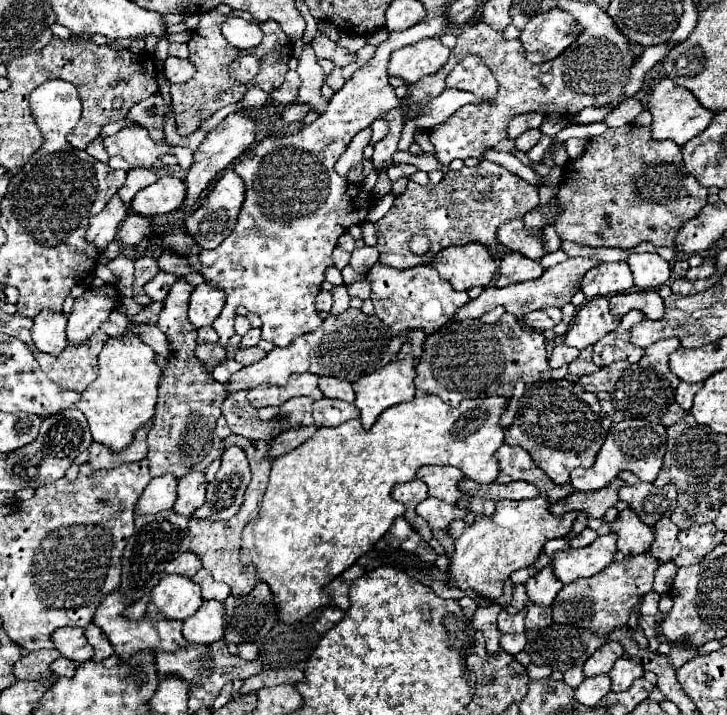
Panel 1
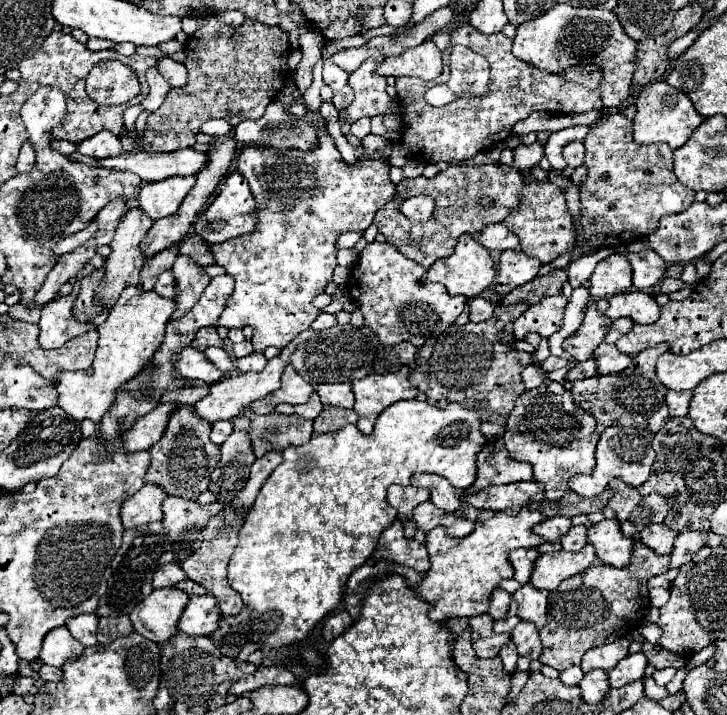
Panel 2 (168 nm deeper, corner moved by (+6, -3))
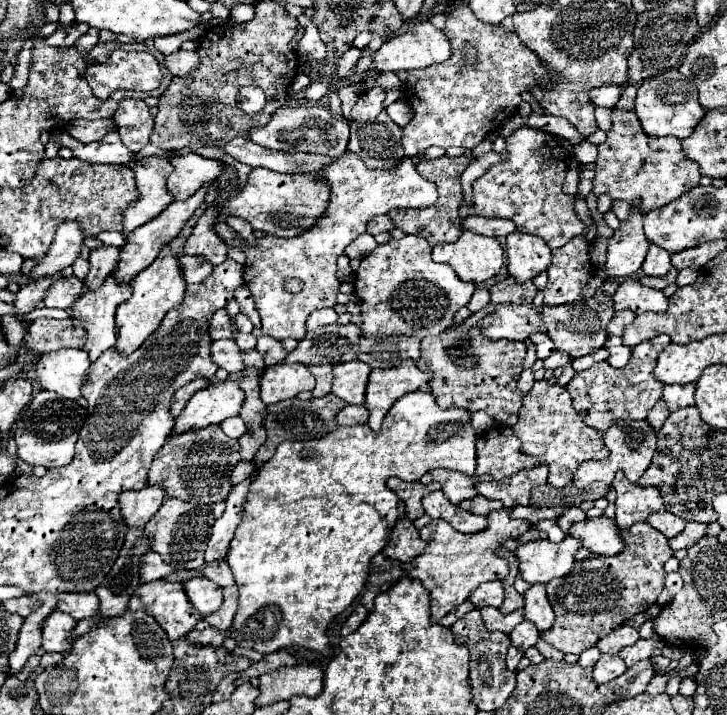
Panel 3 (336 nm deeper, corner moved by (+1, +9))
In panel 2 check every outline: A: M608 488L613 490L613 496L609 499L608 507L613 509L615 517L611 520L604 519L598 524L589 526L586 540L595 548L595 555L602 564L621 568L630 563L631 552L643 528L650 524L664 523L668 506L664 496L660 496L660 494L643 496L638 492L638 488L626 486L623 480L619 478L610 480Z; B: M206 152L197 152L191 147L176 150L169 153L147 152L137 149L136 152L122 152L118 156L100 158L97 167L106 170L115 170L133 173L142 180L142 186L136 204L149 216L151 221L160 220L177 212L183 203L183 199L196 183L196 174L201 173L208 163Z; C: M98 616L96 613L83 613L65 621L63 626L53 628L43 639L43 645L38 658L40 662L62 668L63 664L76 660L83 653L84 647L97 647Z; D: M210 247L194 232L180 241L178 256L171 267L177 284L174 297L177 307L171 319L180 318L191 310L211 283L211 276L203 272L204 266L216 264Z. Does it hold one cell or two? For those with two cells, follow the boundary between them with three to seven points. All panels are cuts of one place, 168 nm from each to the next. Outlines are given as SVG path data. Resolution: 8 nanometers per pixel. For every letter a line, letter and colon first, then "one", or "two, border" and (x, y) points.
A: two, border (615, 517), (620, 530), (625, 535), (635, 539)
B: two, border (195, 175), (168, 175), (157, 181), (142, 183)
C: two, border (63, 625), (72, 637), (84, 646)
D: two, border (178, 254), (188, 255), (202, 267)

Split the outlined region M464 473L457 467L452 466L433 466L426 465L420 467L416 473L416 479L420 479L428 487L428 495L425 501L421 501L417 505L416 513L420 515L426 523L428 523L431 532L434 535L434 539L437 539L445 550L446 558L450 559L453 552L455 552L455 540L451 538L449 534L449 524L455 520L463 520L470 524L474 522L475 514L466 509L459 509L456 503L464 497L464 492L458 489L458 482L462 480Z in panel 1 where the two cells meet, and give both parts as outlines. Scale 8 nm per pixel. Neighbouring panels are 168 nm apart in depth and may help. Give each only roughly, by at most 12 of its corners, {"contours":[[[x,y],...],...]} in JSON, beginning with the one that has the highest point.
{"contours":[[[426,465],[416,479],[429,496],[456,504],[464,473],[452,466]],[[435,497],[417,505],[416,513],[428,523],[450,559],[455,540],[449,524],[474,522],[475,514]]]}

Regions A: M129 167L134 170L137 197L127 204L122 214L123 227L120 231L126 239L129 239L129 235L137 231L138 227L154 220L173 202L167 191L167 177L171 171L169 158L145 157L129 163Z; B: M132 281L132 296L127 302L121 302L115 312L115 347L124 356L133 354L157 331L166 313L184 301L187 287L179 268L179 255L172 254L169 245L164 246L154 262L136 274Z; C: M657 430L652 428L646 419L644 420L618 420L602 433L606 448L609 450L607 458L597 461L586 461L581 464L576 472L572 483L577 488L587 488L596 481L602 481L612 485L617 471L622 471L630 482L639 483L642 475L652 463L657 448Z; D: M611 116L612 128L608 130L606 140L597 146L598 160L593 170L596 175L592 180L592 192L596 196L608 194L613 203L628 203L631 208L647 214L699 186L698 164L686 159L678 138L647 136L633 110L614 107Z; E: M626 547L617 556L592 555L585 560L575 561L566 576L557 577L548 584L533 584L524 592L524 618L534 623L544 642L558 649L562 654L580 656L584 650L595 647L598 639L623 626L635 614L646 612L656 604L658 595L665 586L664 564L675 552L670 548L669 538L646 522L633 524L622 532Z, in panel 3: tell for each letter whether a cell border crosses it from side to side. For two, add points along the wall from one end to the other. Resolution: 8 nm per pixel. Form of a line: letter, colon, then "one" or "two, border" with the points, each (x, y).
A: one
B: one
C: one
D: one
E: two, border (546, 585), (546, 597), (551, 606), (554, 619), (553, 623), (540, 633)

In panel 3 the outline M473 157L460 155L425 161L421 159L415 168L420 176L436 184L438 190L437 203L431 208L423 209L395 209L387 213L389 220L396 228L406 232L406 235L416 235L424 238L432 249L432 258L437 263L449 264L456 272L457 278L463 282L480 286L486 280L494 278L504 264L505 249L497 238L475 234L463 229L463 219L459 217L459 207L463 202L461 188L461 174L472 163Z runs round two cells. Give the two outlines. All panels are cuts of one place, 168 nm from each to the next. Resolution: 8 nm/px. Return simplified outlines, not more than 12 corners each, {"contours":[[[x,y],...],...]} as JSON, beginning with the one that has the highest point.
{"contours":[[[473,157],[415,168],[436,184],[431,208],[392,210],[389,220],[430,247],[457,242],[463,229],[461,174]],[[462,229],[457,242],[433,247],[463,282],[480,286],[499,274],[505,249]]]}

